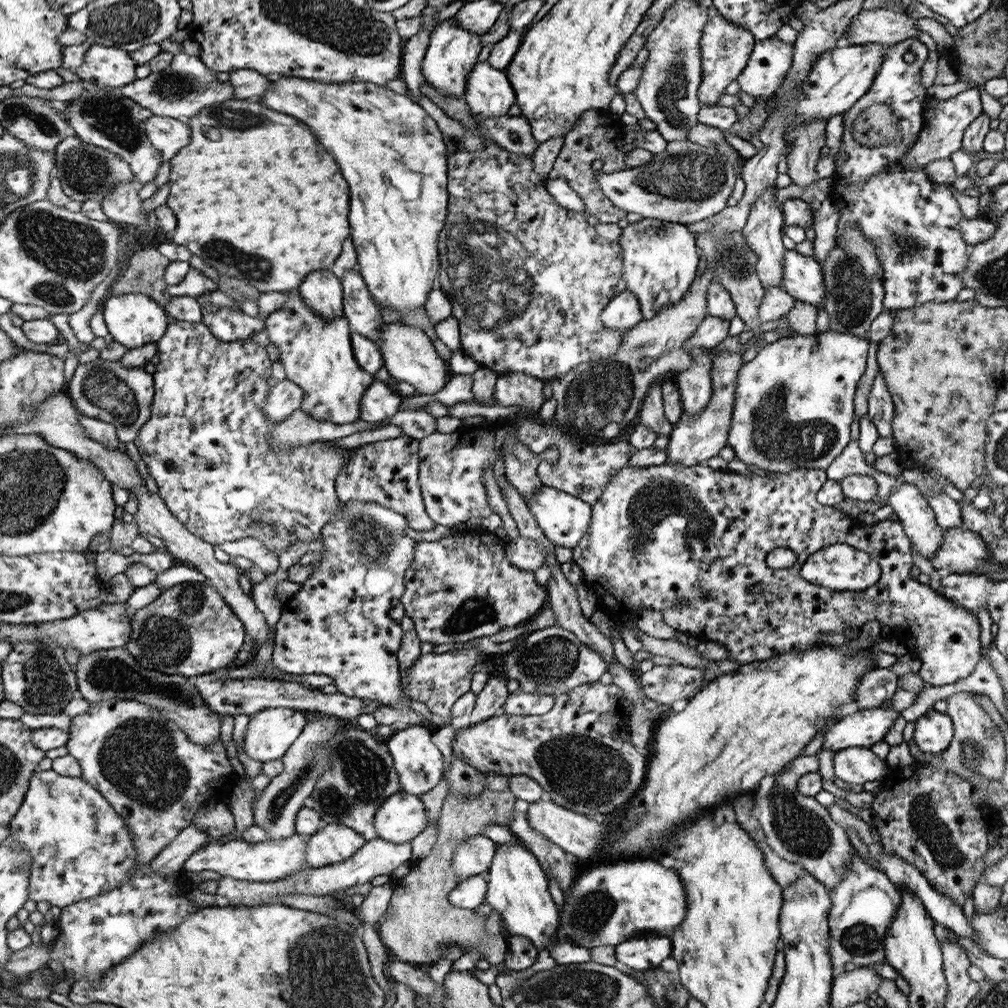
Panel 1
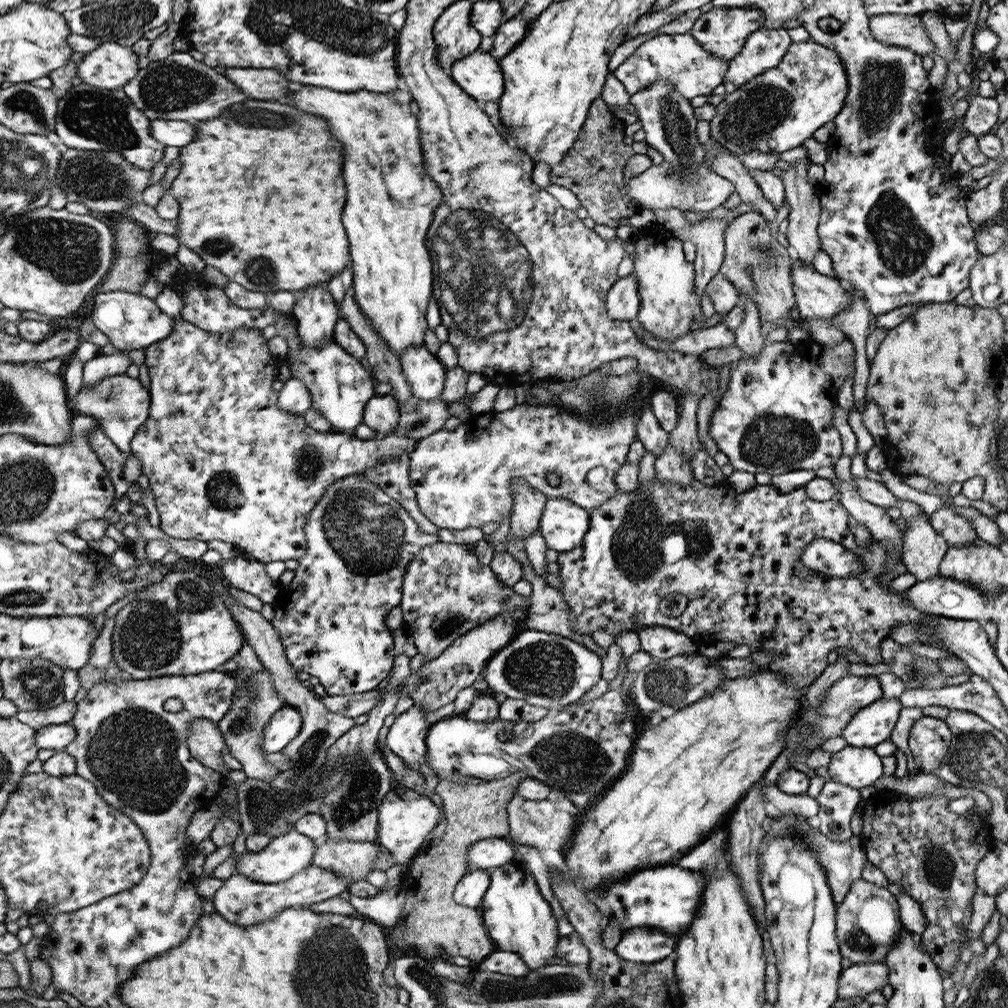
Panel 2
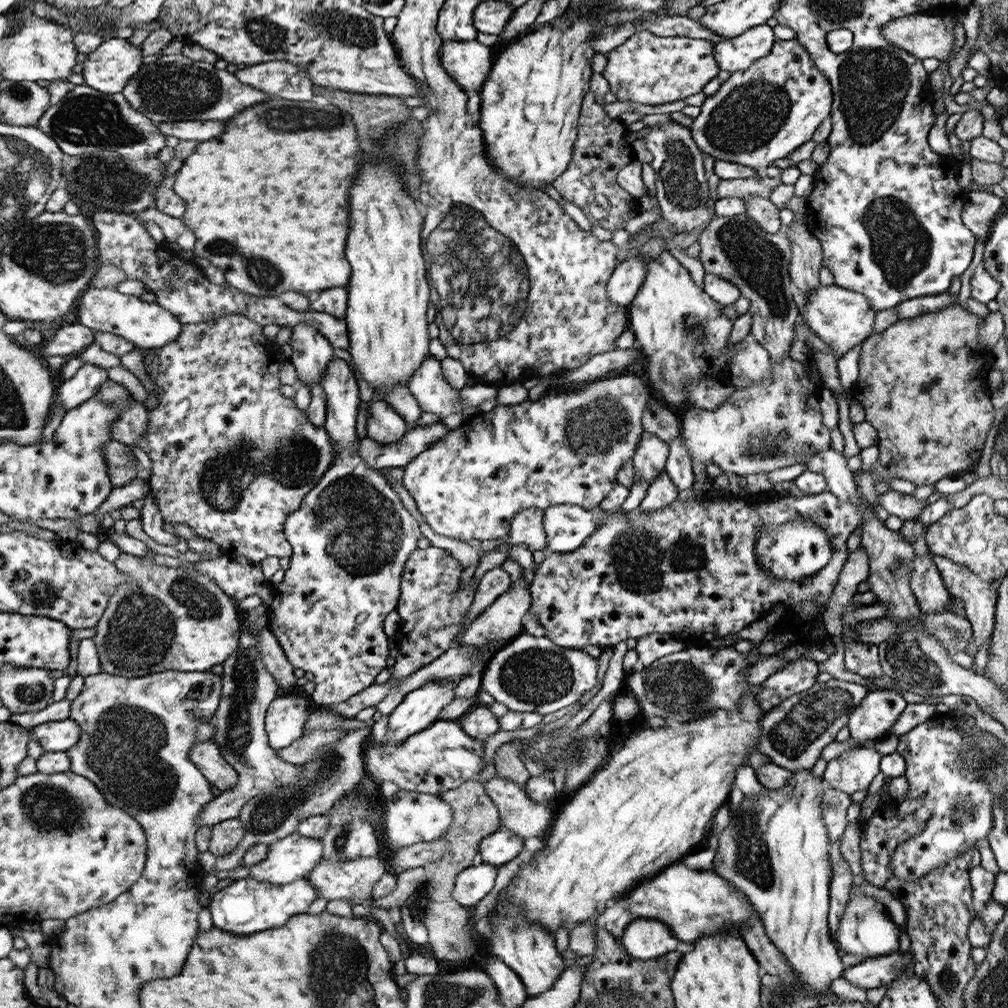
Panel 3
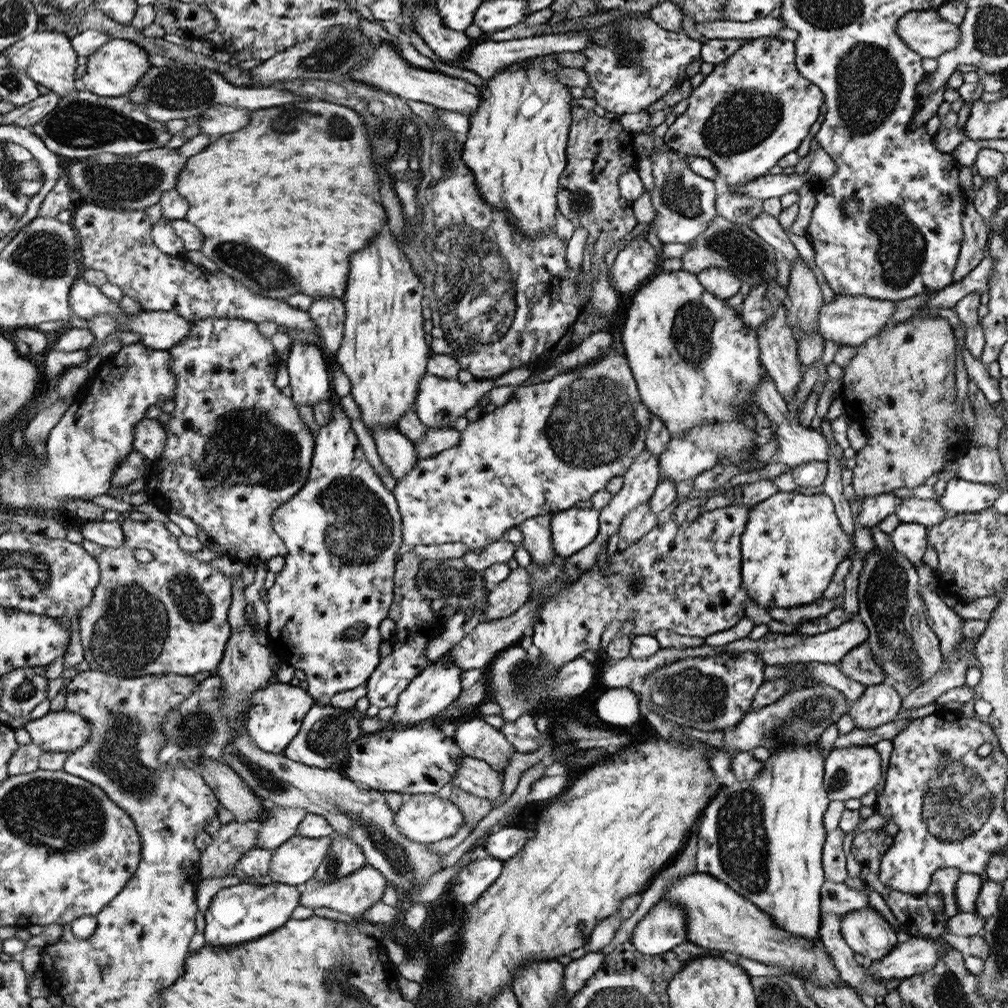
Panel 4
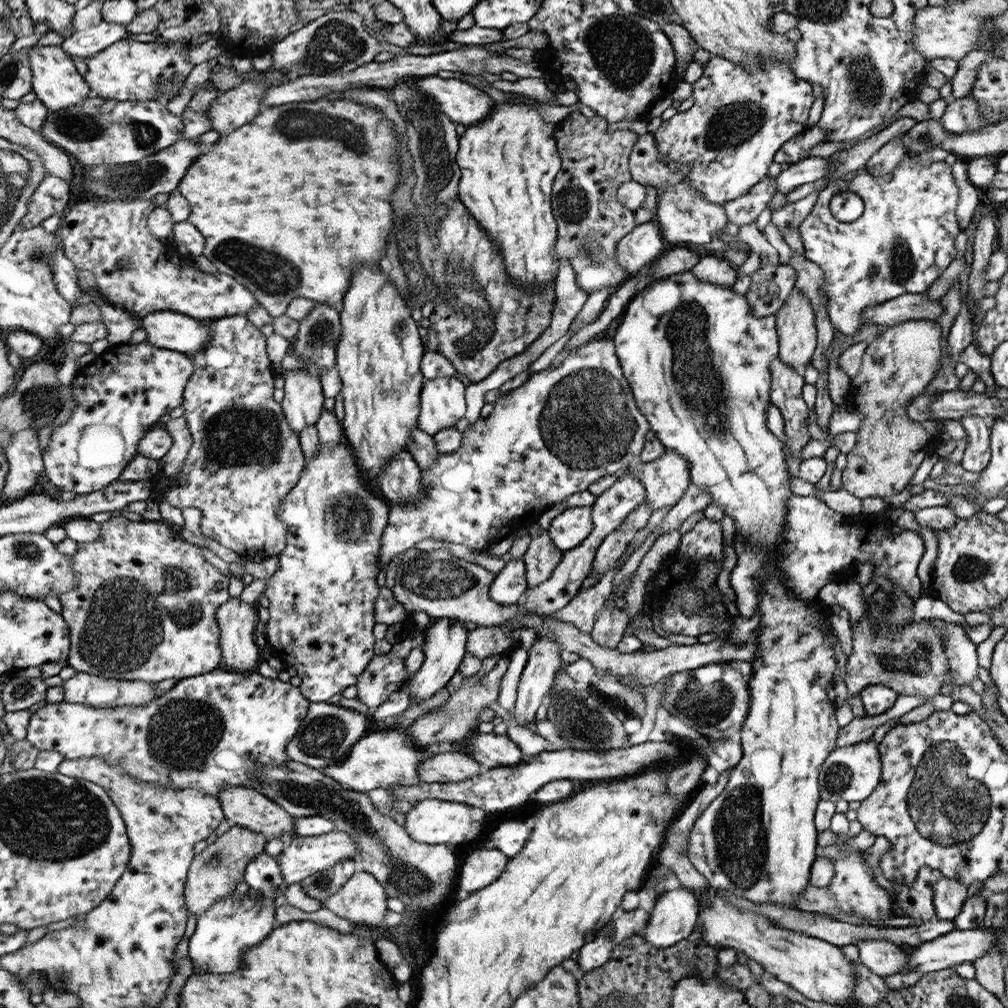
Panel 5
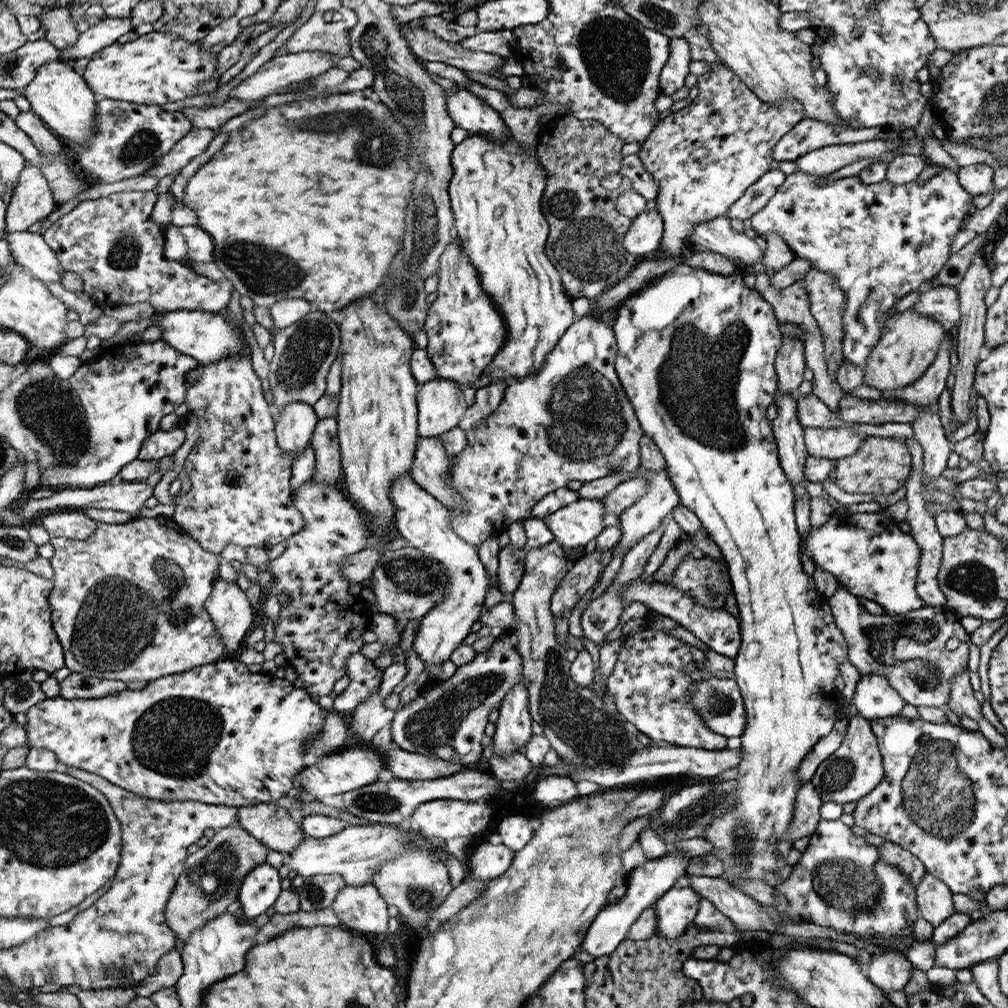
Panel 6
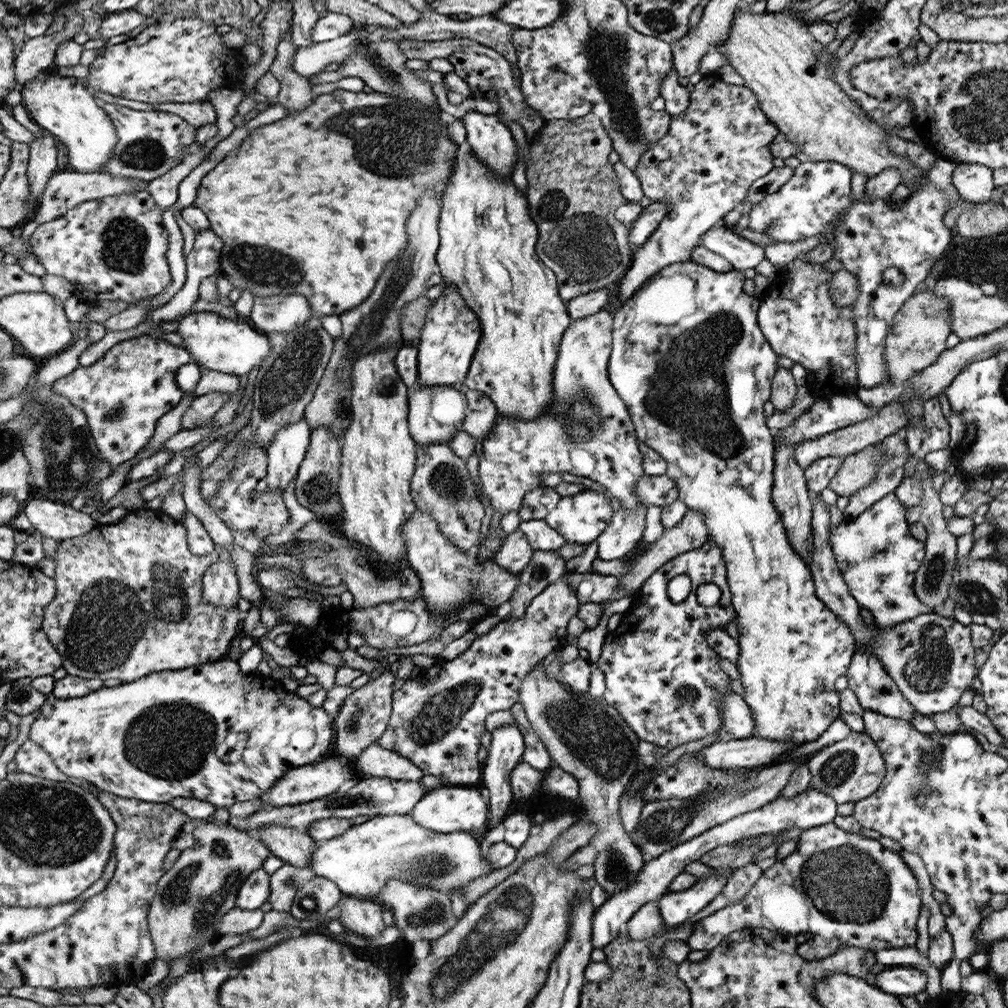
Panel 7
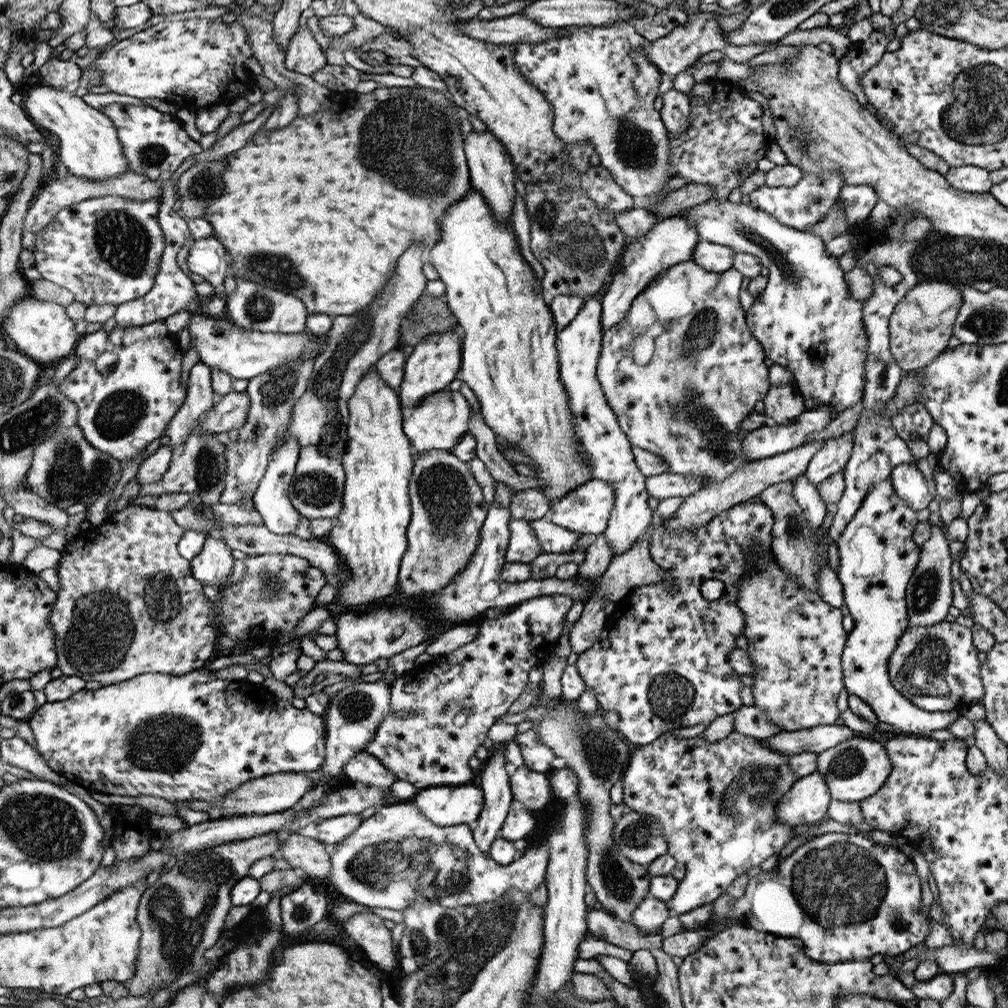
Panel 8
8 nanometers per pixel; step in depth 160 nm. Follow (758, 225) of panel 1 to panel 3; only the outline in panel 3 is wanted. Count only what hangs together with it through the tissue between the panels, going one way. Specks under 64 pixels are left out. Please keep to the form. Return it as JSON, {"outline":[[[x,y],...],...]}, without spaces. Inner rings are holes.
{"outline":[[[746,214],[717,216],[702,230],[697,240],[700,244],[698,259],[706,273],[721,275],[734,284],[742,296],[750,299],[750,334],[769,352],[771,362],[782,362],[790,350],[790,342],[794,340],[800,312],[792,298],[794,284],[788,276],[790,250],[778,250],[776,244],[770,242],[770,237]]]}

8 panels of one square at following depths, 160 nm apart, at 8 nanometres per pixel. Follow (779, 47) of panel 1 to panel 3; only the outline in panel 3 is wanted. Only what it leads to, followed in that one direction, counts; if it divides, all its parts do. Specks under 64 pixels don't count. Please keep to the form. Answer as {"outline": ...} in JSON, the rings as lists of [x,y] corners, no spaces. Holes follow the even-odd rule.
{"outline":[[[755,26],[732,40],[723,40],[716,44],[716,61],[722,71],[730,73],[748,70],[756,64],[758,58],[766,57],[774,48],[777,36],[771,26]]]}

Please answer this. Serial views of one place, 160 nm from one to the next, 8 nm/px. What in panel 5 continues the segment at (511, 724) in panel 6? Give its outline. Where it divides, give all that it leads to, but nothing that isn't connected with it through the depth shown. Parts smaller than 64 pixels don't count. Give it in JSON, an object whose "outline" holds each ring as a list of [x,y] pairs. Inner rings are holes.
{"outline":[[[552,637],[537,639],[530,649],[529,659],[519,678],[516,700],[513,706],[515,722],[524,726],[535,721],[536,710],[542,698],[551,690],[554,677],[560,668],[563,650]]]}

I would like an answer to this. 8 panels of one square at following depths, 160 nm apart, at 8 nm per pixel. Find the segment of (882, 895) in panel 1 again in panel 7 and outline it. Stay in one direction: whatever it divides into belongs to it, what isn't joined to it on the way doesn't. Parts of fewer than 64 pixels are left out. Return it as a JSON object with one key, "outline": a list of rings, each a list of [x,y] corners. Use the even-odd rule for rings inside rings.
{"outline":[[[888,965],[876,975],[877,986],[896,997],[916,995],[926,990],[928,975],[914,967]]]}

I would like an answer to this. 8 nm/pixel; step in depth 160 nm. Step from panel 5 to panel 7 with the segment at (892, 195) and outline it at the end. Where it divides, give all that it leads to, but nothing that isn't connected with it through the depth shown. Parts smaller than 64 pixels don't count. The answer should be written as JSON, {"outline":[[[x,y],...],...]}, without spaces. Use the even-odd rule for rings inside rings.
{"outline":[[[937,160],[934,168],[928,171],[927,180],[898,208],[894,208],[889,199],[862,196],[851,200],[851,178],[853,173],[847,166],[840,164],[820,164],[818,161],[803,161],[795,168],[791,179],[776,192],[765,197],[752,206],[749,213],[749,227],[755,231],[768,233],[773,242],[800,242],[804,238],[818,237],[821,244],[832,245],[836,260],[840,260],[843,268],[855,274],[858,279],[860,293],[856,302],[850,306],[857,326],[857,352],[859,388],[876,388],[891,380],[887,369],[885,340],[892,331],[893,318],[900,312],[901,306],[917,293],[918,286],[927,279],[934,262],[950,244],[950,230],[943,223],[944,213],[958,200],[962,199],[960,191],[953,185],[953,172],[958,166],[956,160]],[[893,266],[904,273],[904,283],[896,288],[887,288],[882,278],[885,268]]]}

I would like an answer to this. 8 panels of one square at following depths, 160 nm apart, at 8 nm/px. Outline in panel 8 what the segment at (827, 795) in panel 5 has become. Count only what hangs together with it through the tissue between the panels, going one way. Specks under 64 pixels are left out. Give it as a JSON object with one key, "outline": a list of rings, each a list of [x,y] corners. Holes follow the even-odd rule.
{"outline":[[[857,735],[821,752],[817,758],[816,772],[825,776],[826,784],[834,800],[860,802],[872,797],[885,786],[885,782],[893,771],[890,759],[883,743]]]}

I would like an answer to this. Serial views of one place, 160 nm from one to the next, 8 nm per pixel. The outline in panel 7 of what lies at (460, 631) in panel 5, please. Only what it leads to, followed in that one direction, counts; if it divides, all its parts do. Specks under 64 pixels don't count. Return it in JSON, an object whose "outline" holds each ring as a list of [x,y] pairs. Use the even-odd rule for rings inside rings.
{"outline":[[[414,511],[409,521],[402,527],[406,541],[407,562],[421,580],[421,596],[427,600],[435,613],[455,613],[462,605],[488,605],[493,611],[510,600],[518,586],[519,575],[502,570],[494,561],[478,563],[473,552],[460,551],[440,531],[432,516]]]}

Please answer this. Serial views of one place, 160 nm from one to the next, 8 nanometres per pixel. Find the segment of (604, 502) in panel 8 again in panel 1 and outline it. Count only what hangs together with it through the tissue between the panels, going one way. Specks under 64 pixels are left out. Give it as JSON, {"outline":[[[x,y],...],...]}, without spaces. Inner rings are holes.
{"outline":[[[542,485],[538,488],[538,493],[532,495],[528,510],[534,516],[540,530],[547,540],[550,540],[555,547],[566,549],[579,549],[582,537],[589,533],[593,520],[593,506],[554,487]]]}

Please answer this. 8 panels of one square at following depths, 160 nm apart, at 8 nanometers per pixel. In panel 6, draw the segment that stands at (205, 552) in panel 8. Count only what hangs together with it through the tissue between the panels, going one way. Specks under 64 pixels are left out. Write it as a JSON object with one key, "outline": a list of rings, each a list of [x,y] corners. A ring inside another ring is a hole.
{"outline":[[[218,578],[205,602],[205,609],[223,636],[227,649],[238,653],[244,649],[244,638],[256,626],[255,611],[248,595],[236,584]]]}

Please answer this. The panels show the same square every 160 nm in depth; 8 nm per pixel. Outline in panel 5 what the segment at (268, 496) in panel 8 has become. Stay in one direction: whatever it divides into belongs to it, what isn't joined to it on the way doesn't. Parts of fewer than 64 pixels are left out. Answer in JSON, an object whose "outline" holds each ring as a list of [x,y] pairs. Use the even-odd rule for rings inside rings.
{"outline":[[[303,368],[285,371],[284,376],[282,406],[289,425],[299,433],[318,420],[328,393],[322,390],[321,379]]]}

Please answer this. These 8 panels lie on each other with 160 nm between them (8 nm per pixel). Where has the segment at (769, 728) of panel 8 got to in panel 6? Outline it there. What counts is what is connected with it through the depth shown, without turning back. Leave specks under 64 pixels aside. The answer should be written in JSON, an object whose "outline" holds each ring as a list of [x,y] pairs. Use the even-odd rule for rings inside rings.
{"outline":[[[732,676],[725,679],[710,677],[708,680],[695,680],[695,692],[689,694],[689,701],[710,728],[718,734],[728,738],[742,736],[748,721],[748,712],[745,710],[744,696]]]}

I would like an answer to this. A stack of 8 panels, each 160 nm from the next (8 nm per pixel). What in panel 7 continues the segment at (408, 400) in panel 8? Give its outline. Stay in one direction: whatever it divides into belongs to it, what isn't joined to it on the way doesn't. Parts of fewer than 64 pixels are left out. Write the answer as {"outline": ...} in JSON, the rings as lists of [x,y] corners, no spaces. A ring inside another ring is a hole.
{"outline":[[[448,283],[441,285],[442,296],[434,300],[435,303],[431,307],[425,309],[425,325],[418,340],[417,379],[424,386],[453,386],[464,383],[477,344],[481,340],[481,322],[477,314],[466,306],[465,298],[458,293],[458,287]]]}

